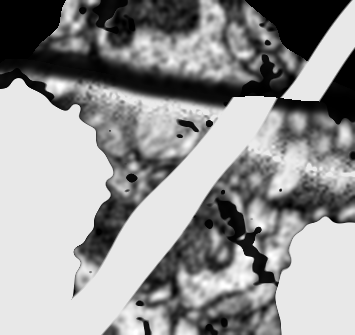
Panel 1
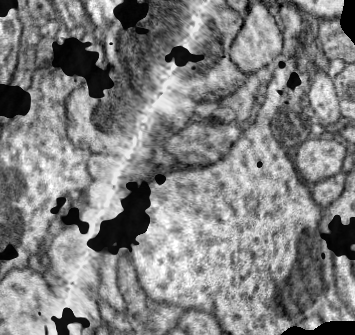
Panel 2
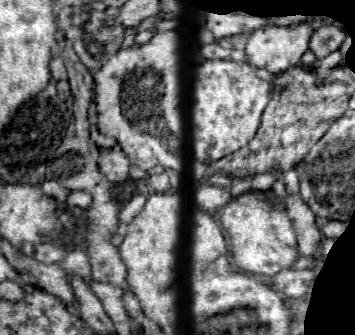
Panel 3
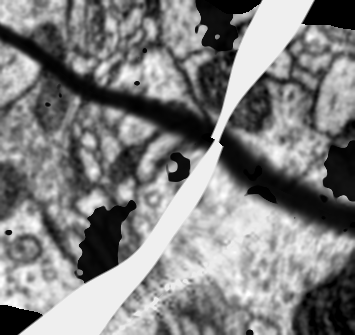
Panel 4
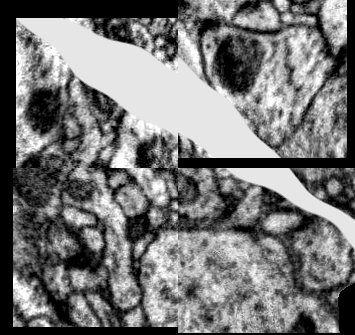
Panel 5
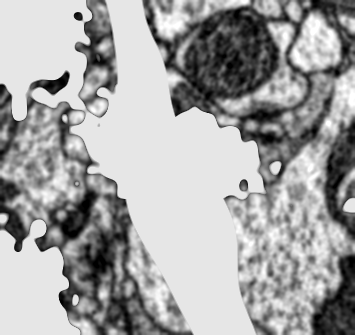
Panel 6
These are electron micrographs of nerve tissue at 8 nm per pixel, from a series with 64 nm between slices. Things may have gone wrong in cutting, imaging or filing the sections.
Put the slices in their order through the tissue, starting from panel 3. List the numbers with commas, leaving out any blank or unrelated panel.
3, 5, 4, 1, 6, 2

